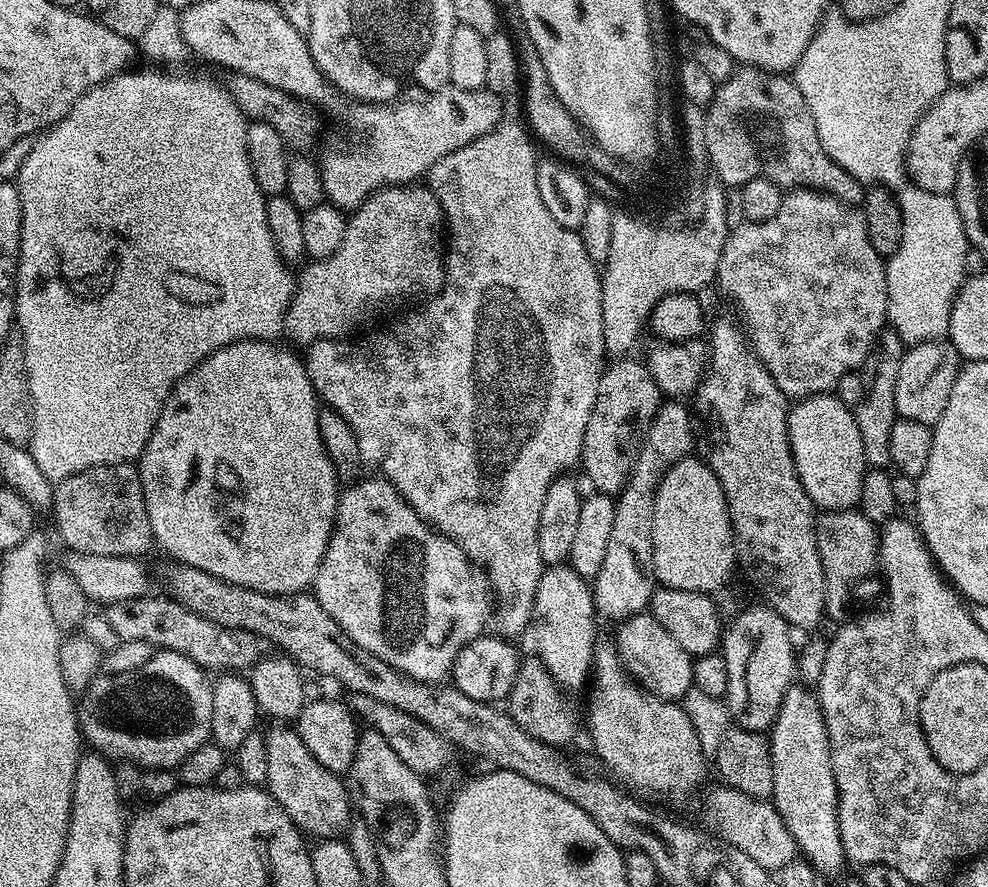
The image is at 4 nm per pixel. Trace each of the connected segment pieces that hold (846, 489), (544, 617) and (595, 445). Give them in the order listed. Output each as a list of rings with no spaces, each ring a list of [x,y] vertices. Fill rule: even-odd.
[[[835,394],[805,396],[788,409],[788,437],[798,478],[817,509],[825,512],[855,509],[860,503],[862,478],[866,471],[862,434],[858,434],[855,411],[844,405]]]
[[[567,563],[545,567],[534,598],[530,636],[536,639],[535,655],[565,690],[589,683],[592,659],[596,653],[598,617],[589,581]]]
[[[616,358],[605,367],[598,382],[598,398],[590,422],[586,422],[586,438],[582,442],[580,464],[597,493],[615,497],[628,481],[630,470],[640,453],[640,445],[652,419],[662,403],[662,393],[648,372],[647,363],[633,358]]]

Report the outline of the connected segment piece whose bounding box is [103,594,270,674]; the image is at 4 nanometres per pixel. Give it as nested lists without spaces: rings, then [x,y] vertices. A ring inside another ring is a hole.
[[[156,595],[139,596],[137,600],[110,604],[103,609],[108,628],[117,636],[117,641],[146,642],[156,648],[174,650],[174,654],[182,654],[182,658],[190,658],[190,662],[199,668],[215,674],[251,670],[259,660],[269,655],[270,645],[266,638],[250,634],[250,630],[230,630],[230,626],[218,626],[218,622],[210,622],[210,618],[194,614],[194,610],[182,606],[171,596]]]

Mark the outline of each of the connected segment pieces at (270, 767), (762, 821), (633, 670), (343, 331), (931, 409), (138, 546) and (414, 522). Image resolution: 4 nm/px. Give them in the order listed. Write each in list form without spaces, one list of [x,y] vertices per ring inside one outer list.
[[[272,727],[276,728],[263,733],[267,759],[266,791],[280,803],[282,810],[286,810],[286,814],[290,814],[290,818],[301,833],[307,834],[309,837],[311,837],[310,835],[316,836],[315,838],[343,837],[354,819],[354,805],[348,794],[347,783],[337,773],[326,770],[326,766],[322,766],[322,762],[318,762],[318,758],[314,758],[314,754],[310,754],[306,742],[295,727]]]
[[[727,786],[719,787],[714,789],[704,800],[705,825],[703,824],[703,827],[715,839],[727,844],[730,848],[737,848],[746,854],[750,854],[750,858],[754,858],[754,862],[758,862],[758,866],[769,870],[779,870],[782,866],[786,866],[786,862],[797,859],[796,843],[790,834],[790,830],[786,830],[786,822],[778,814],[775,804],[766,800],[755,800]]]
[[[651,614],[632,616],[619,625],[620,633],[614,637],[616,653],[620,655],[620,663],[624,665],[625,673],[635,678],[651,695],[659,696],[661,700],[679,701],[689,692],[692,686],[692,662],[693,657],[674,642],[674,637],[662,627]]]
[[[389,186],[382,188],[378,192],[373,192],[367,200],[361,202],[360,207],[355,209],[348,216],[348,225],[346,226],[346,238],[342,238],[342,246],[338,246],[338,250],[334,254],[330,254],[330,258],[322,258],[321,260],[312,260],[303,265],[304,273],[298,276],[294,284],[294,299],[290,302],[290,306],[284,315],[283,335],[289,336],[296,344],[307,346],[312,344],[317,338],[326,340],[339,340],[341,338],[351,337],[355,328],[360,328],[363,324],[371,322],[375,316],[380,316],[383,312],[388,312],[391,308],[396,308],[399,304],[404,304],[407,300],[412,300],[415,296],[419,298],[431,298],[440,291],[444,284],[444,262],[446,259],[446,221],[444,212],[440,208],[438,198],[434,198],[434,194],[427,186]]]
[[[947,339],[927,340],[911,345],[902,358],[902,367],[894,382],[894,406],[899,419],[922,422],[934,426],[950,402],[950,390],[954,390],[954,378],[958,378],[962,357]]]
[[[135,463],[94,466],[59,481],[52,494],[50,515],[56,519],[63,547],[70,552],[144,558],[154,548],[140,470]]]
[[[361,478],[356,483],[347,485],[339,493],[336,501],[336,521],[332,527],[332,537],[328,543],[328,549],[322,558],[320,569],[314,581],[314,595],[322,606],[322,610],[326,610],[326,614],[330,614],[330,618],[334,618],[334,622],[338,622],[341,630],[355,644],[362,646],[362,650],[382,658],[382,662],[386,662],[391,668],[397,668],[402,675],[408,676],[411,680],[421,680],[423,684],[439,685],[449,679],[460,651],[470,641],[477,640],[487,629],[484,628],[487,624],[489,627],[490,617],[494,612],[494,597],[488,586],[488,577],[469,560],[467,554],[450,537],[441,536],[439,532],[429,528],[428,523],[406,503],[390,481],[383,478],[375,479]]]

